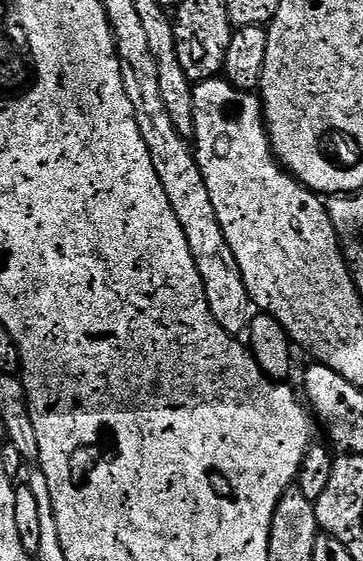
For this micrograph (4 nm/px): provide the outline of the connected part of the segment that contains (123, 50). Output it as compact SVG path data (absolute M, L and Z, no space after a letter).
M112 21L111 33L115 41L115 49L123 68L123 84L127 90L129 101L133 105L133 113L137 125L141 129L141 137L151 154L153 169L165 189L165 197L169 197L169 205L191 242L195 253L195 264L199 266L199 275L209 292L211 314L223 317L230 309L231 303L239 299L240 292L222 291L223 283L240 282L239 266L223 236L221 225L217 221L217 213L213 209L213 201L209 197L209 189L203 184L203 175L199 172L199 162L195 160L188 140L180 135L173 125L159 92L159 74L155 58L149 49L149 37L145 37L143 27L119 27Z

